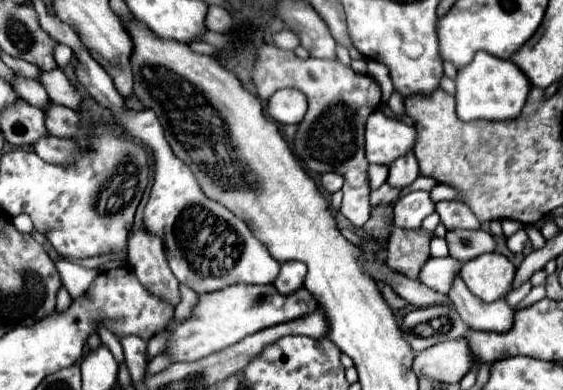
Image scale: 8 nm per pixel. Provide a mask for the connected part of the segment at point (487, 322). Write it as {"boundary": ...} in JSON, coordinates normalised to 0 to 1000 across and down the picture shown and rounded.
{"boundary":[[[812,710],[805,741],[798,746],[798,767],[819,818],[833,833],[833,849],[901,854],[911,838],[915,792],[908,792],[897,767],[861,777],[829,741],[819,710]]]}

